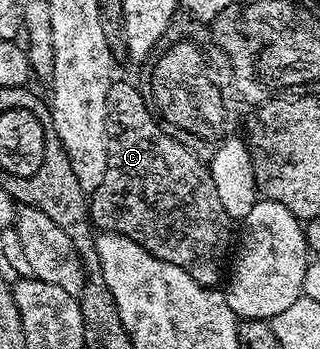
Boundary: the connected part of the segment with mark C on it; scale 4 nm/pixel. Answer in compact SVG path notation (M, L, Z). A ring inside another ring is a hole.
M113 81L110 85L110 93L106 93L106 125L108 126L108 168L102 177L102 185L98 185L98 189L91 192L88 200L88 213L93 228L99 229L104 233L126 237L130 241L142 245L142 249L146 249L154 257L158 257L170 265L178 265L178 269L190 273L190 277L194 277L194 281L198 281L203 287L216 287L217 284L219 284L219 279L221 278L221 282L221 280L225 278L226 268L230 263L230 251L228 255L228 246L230 246L231 243L233 246L234 243L234 231L232 235L234 220L228 216L226 209L222 209L222 200L218 198L218 189L214 185L214 177L212 176L209 164L205 162L201 156L197 155L195 151L191 151L186 145L182 145L178 142L175 134L165 130L160 120L157 119L150 108L148 108L148 100L145 92L141 90L141 88L139 91L132 83Z

